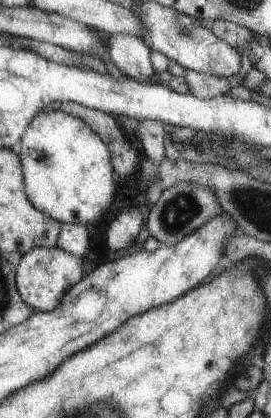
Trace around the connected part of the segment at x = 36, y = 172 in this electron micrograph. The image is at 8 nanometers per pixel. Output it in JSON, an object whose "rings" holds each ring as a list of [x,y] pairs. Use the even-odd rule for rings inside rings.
{"rings":[[[63,111],[37,114],[20,138],[19,158],[30,204],[60,223],[91,224],[104,219],[116,198],[112,154],[98,134]]]}

